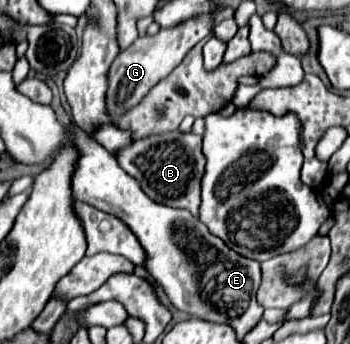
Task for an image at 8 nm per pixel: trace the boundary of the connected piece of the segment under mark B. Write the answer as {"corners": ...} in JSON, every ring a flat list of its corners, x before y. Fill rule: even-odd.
{"corners":[[180,131,164,133,158,137,146,137,122,149,122,153,118,153,118,163,128,175,132,175,140,183,142,191,146,191,148,197,154,199,156,203,168,207,182,207,188,209,192,215,198,215,200,179,204,175,204,163,206,163,198,139,200,137,192,133,180,133]]}

